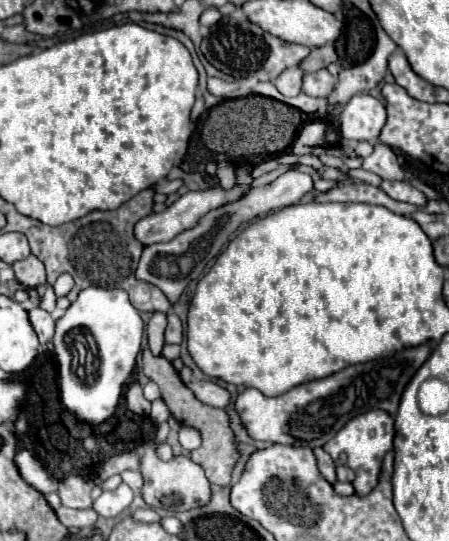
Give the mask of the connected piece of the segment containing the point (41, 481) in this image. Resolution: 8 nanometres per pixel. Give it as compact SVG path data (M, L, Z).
M16 450L16 466L22 474L22 478L34 486L38 492L48 494L48 492L56 492L58 490L58 480L54 480L40 464L38 460L28 452L28 450Z

